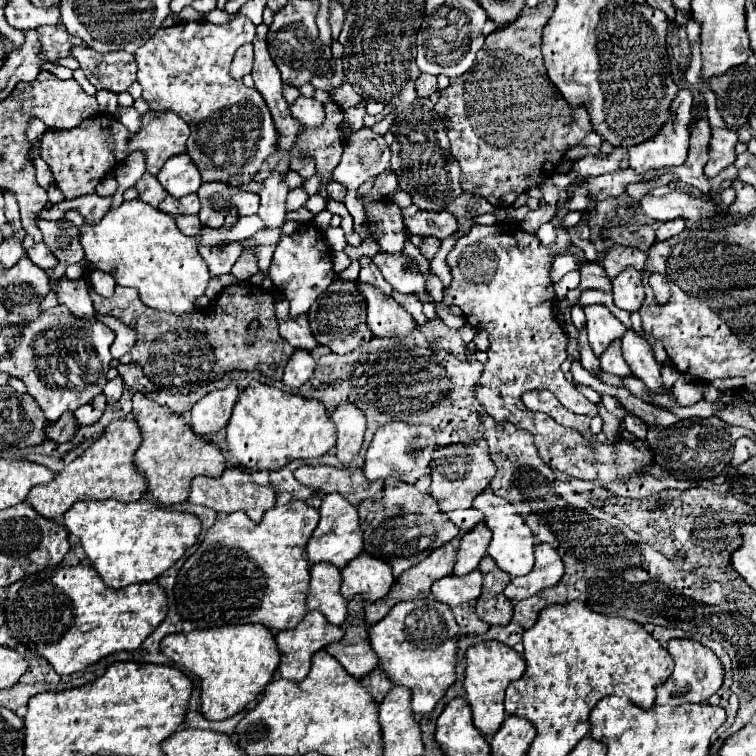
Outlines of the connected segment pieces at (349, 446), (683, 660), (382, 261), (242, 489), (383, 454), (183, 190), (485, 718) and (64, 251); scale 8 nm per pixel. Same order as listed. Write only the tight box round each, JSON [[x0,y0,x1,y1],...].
[[330,404,366,464],[656,640,724,706],[372,252,434,304],[190,468,276,522],[364,422,438,484],[158,154,202,198],[464,640,526,736],[38,220,84,264]]

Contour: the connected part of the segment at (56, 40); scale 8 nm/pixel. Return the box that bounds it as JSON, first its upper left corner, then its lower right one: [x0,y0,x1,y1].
[36,24,80,60]

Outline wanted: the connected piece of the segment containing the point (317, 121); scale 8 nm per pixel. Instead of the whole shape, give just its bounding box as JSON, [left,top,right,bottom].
[290,96,324,126]

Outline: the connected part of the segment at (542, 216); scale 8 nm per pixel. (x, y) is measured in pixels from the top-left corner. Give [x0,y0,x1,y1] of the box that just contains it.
[520,206,558,232]

